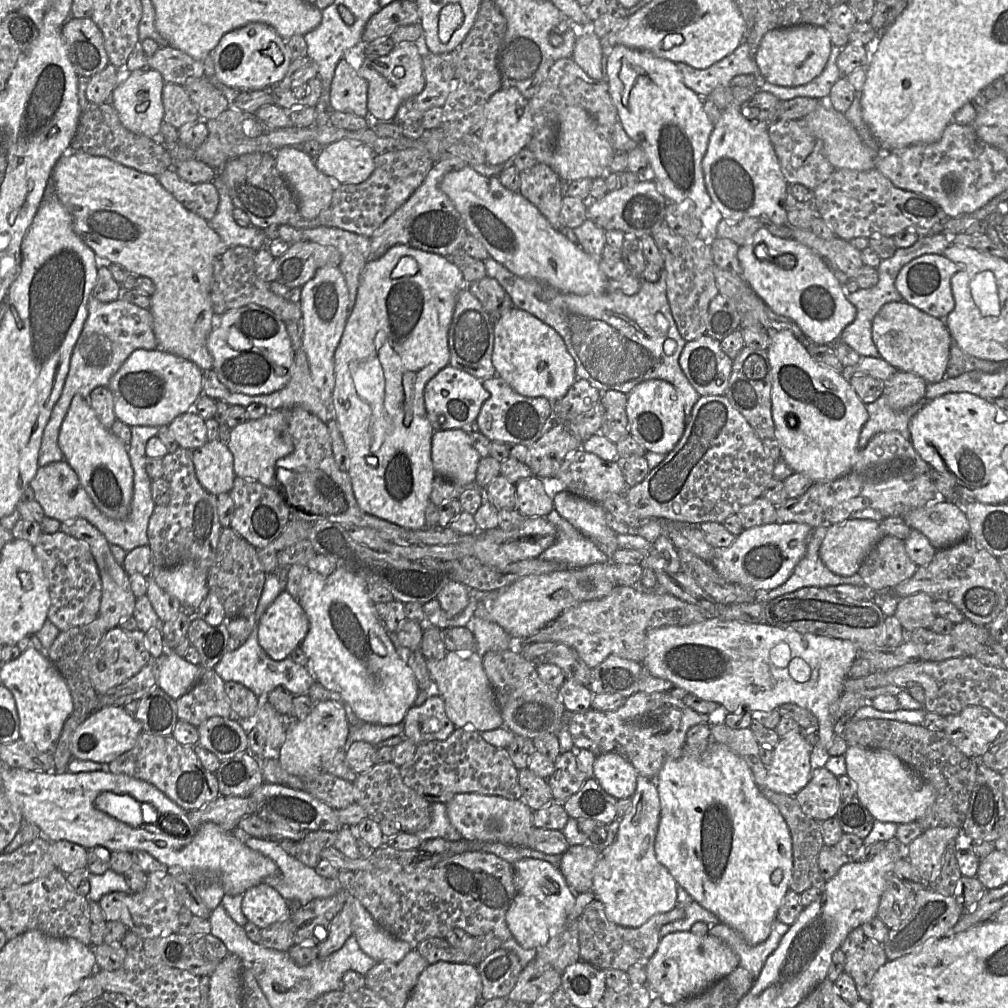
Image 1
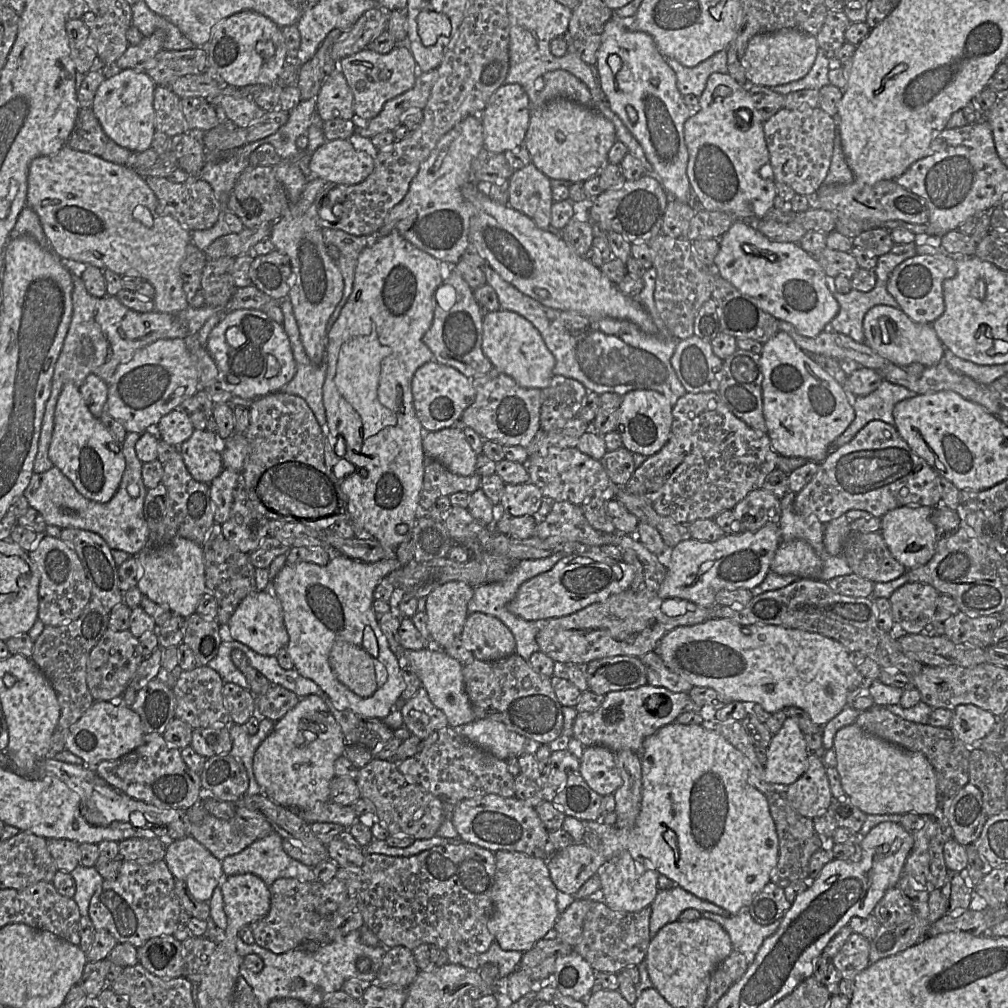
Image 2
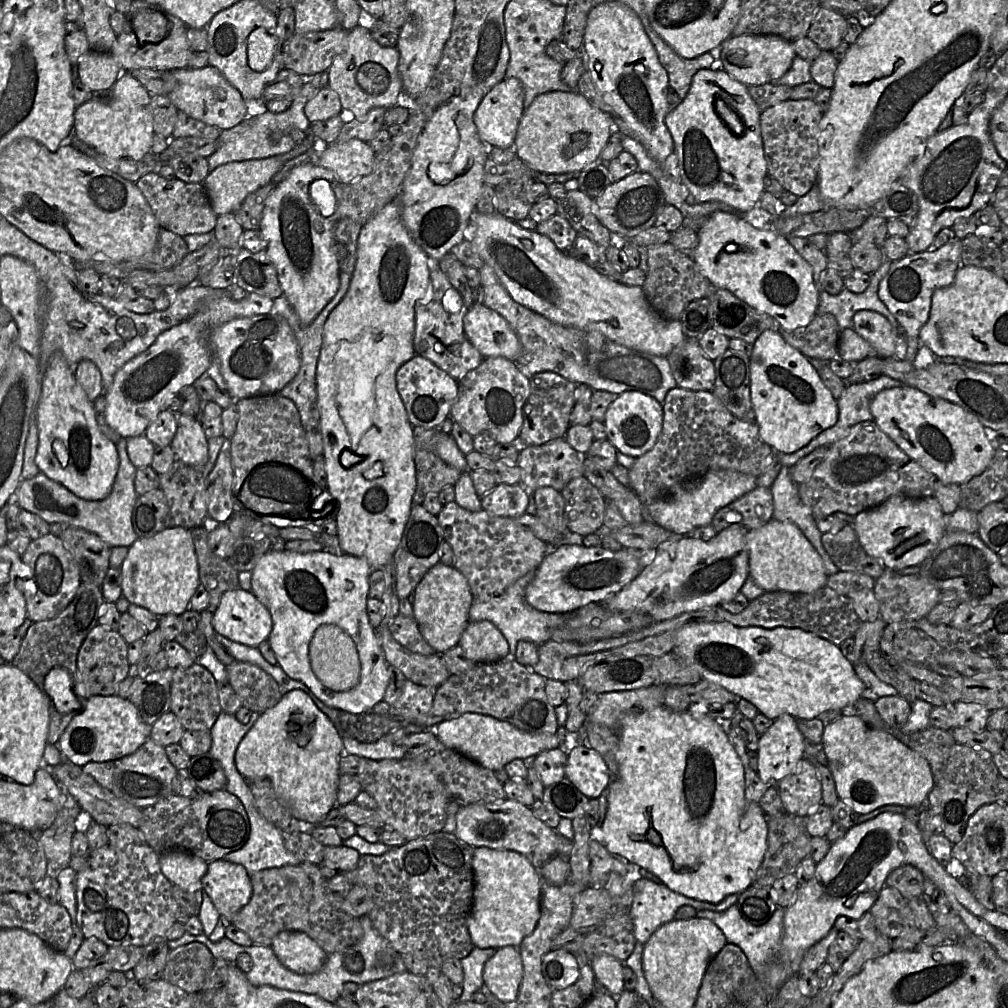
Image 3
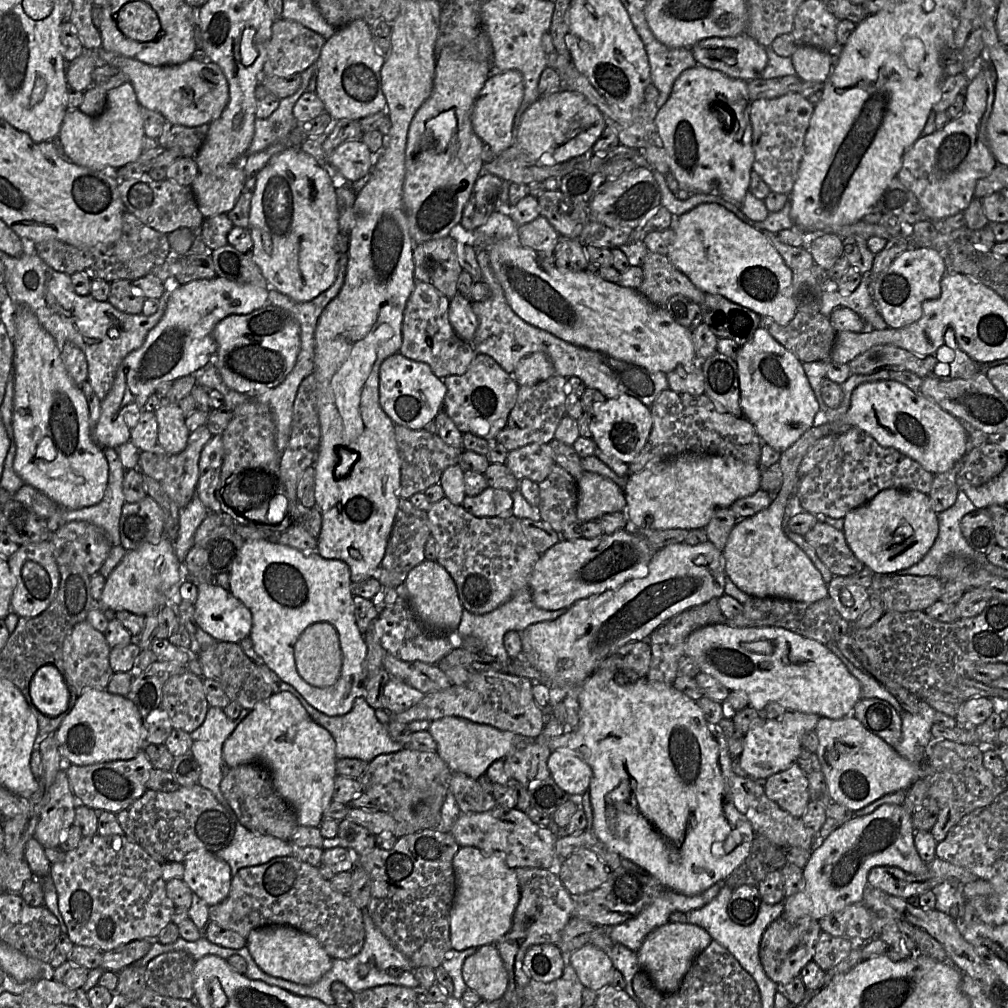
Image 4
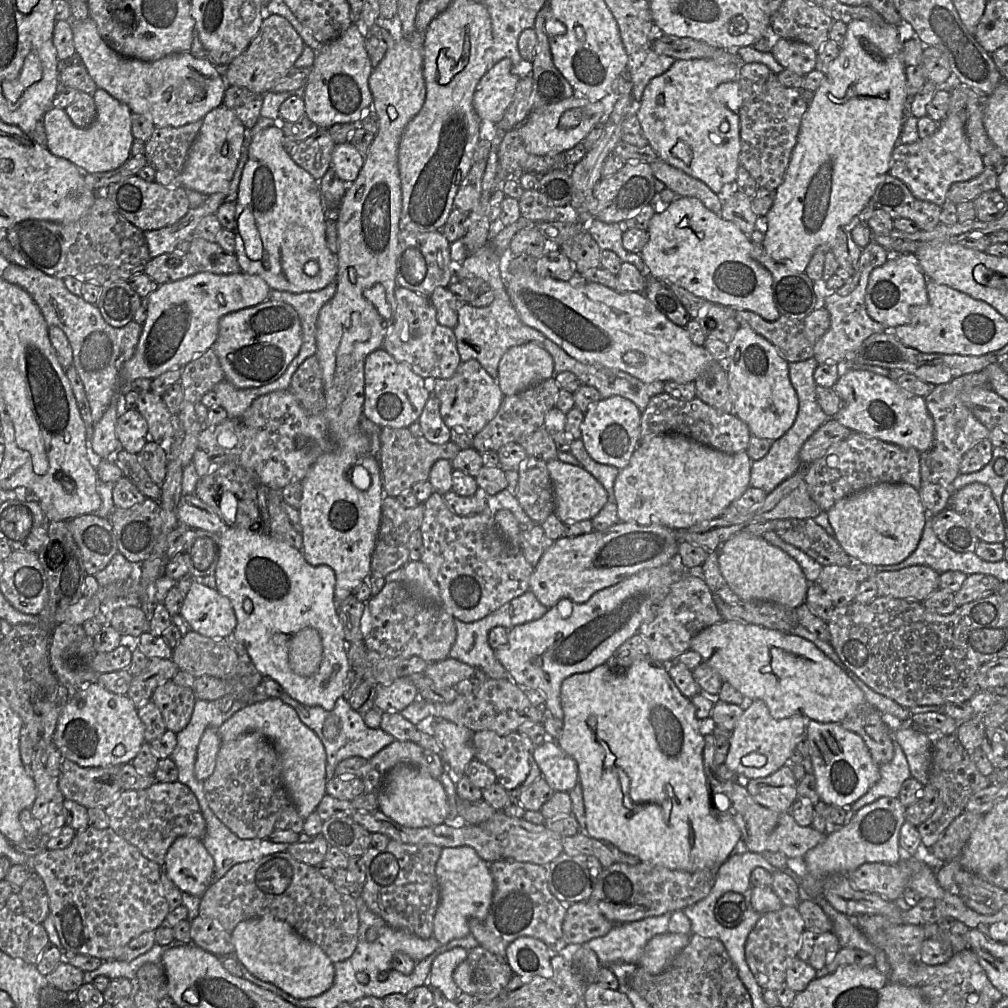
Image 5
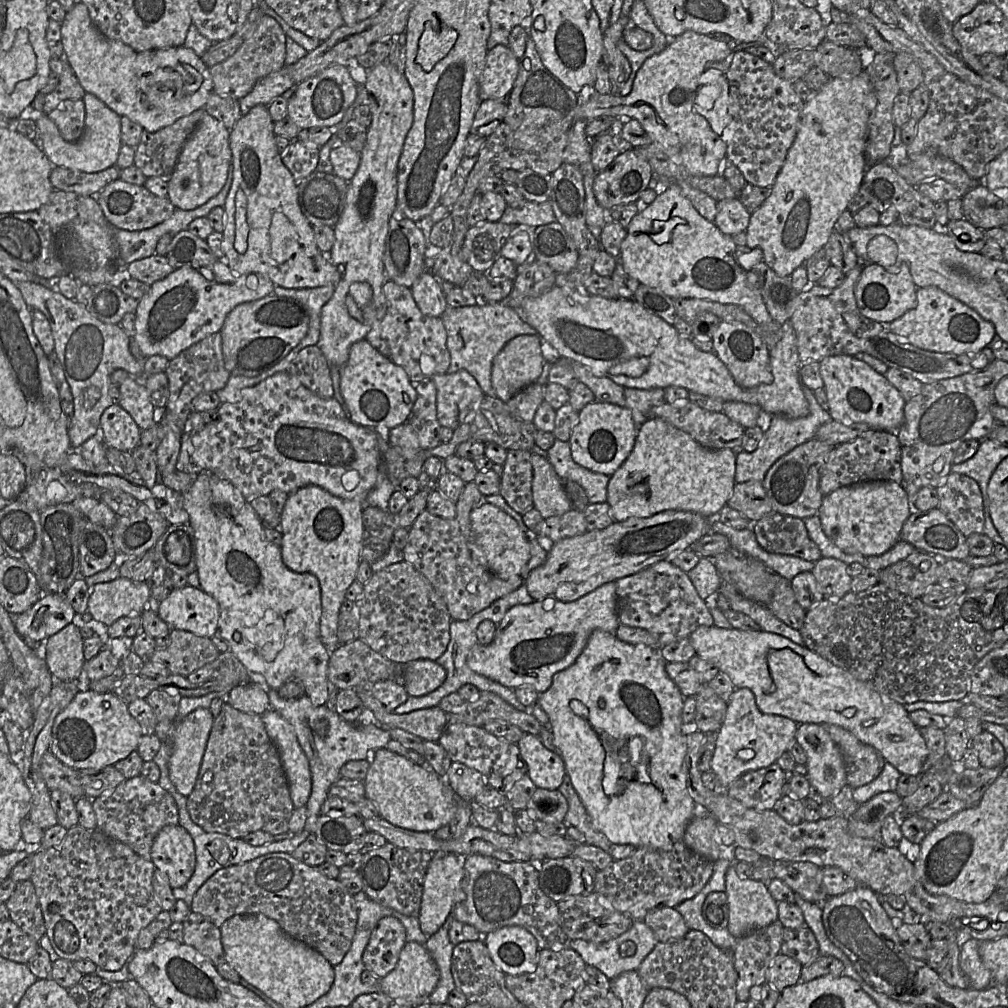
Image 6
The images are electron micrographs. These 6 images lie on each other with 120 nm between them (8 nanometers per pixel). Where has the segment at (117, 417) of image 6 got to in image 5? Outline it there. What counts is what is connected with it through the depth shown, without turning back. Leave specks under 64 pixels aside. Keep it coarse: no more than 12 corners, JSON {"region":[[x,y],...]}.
{"region":[[135,408],[119,415],[121,448],[139,453],[149,439],[147,421]]}

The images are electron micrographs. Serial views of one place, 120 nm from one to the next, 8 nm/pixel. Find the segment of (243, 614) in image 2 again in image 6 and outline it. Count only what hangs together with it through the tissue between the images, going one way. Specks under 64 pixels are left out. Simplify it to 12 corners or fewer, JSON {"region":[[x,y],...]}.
{"region":[[174,588],[147,609],[173,629],[206,638],[220,608],[203,590]]}

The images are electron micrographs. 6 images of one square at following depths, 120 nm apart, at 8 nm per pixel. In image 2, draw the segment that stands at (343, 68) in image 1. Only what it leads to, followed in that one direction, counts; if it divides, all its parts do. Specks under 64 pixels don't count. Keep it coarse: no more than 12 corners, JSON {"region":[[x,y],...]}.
{"region":[[340,70],[315,98],[326,122],[355,117],[354,97]]}

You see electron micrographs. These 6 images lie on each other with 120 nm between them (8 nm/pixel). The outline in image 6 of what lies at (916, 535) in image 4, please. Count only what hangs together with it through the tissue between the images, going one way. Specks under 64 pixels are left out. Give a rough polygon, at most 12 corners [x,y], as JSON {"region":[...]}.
{"region":[[900,483],[824,495],[817,514],[844,552],[878,556],[912,509]]}

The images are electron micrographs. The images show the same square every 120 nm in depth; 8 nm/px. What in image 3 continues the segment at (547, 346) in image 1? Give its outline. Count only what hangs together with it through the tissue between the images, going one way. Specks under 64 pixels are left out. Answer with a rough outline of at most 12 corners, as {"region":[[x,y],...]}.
{"region":[[472,305],[464,332],[485,357],[517,361],[521,345],[504,317]]}

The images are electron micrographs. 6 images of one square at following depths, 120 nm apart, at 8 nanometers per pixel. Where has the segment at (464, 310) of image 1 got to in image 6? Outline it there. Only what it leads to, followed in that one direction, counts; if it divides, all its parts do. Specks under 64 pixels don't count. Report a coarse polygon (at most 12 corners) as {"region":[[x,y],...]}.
{"region":[[386,280],[365,340],[412,382],[445,374],[441,318]]}

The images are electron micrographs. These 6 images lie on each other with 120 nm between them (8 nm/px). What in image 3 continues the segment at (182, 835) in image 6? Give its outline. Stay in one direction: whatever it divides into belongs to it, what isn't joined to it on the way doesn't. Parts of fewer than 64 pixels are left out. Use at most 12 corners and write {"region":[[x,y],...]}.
{"region":[[208,863],[201,886],[229,923],[252,895],[250,874]]}

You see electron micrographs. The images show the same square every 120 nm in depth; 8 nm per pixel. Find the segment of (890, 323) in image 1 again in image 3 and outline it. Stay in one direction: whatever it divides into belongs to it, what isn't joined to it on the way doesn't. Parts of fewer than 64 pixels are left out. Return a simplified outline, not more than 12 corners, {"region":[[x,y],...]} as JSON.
{"region":[[857,311],[852,329],[878,356],[905,359],[906,341],[883,315]]}

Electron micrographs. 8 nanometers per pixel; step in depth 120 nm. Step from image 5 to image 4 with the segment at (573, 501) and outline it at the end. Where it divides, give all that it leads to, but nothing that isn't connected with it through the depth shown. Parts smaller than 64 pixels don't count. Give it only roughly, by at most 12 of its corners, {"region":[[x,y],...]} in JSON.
{"region":[[583,471],[577,479],[577,521],[626,510],[623,489]]}

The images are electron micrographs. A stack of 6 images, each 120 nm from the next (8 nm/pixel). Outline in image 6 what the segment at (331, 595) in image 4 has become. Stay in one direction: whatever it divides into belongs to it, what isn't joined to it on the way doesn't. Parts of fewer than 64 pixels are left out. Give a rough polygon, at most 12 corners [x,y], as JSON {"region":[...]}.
{"region":[[199,471],[182,493],[218,632],[271,689],[333,686],[321,593],[249,502]]}

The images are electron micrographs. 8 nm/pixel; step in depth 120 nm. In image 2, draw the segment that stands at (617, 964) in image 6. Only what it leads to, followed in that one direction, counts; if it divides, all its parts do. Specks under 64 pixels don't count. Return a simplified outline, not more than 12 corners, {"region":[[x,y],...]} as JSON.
{"region":[[680,886],[659,890],[650,908],[656,936],[686,909],[731,916]]}

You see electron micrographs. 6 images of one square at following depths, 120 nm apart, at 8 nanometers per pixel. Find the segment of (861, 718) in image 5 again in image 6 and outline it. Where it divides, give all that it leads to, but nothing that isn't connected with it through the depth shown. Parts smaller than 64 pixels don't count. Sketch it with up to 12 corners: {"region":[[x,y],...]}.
{"region":[[820,725],[841,750],[846,787],[866,785],[886,760],[840,726]]}

